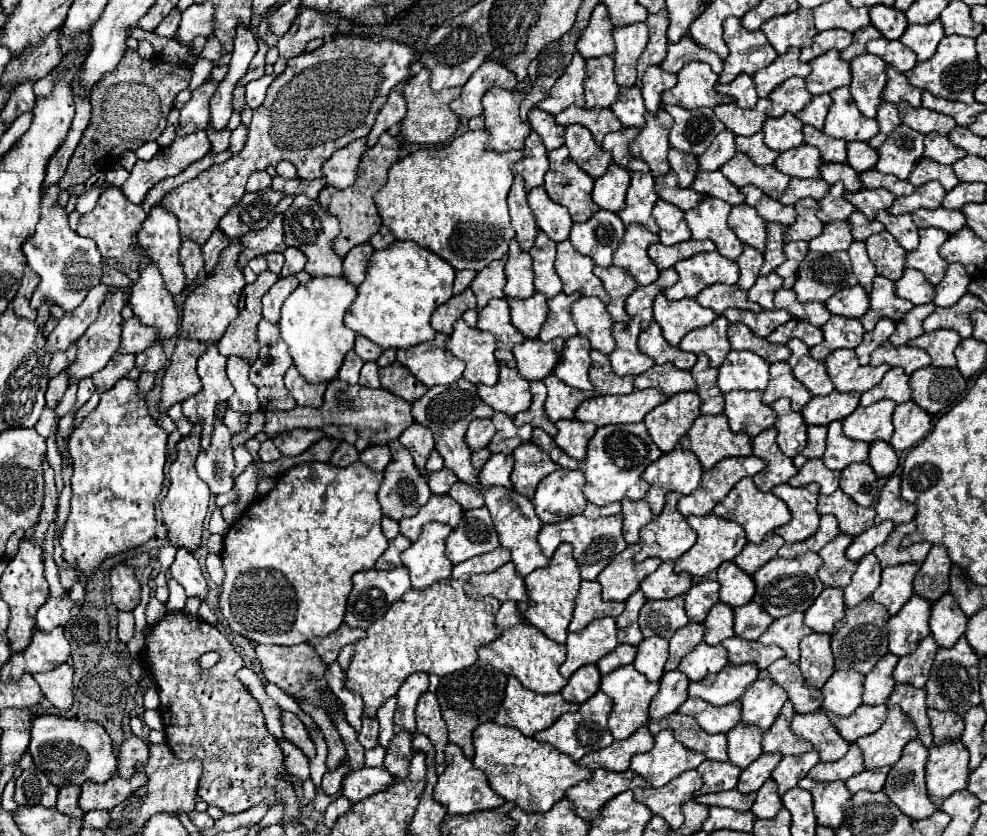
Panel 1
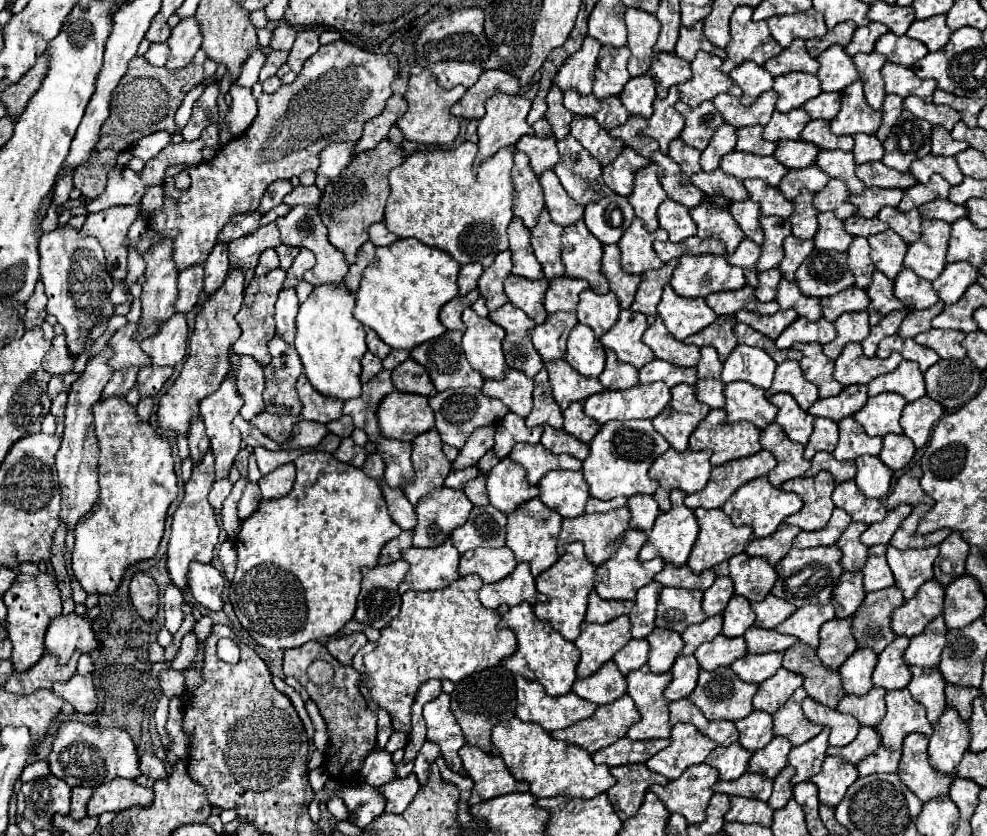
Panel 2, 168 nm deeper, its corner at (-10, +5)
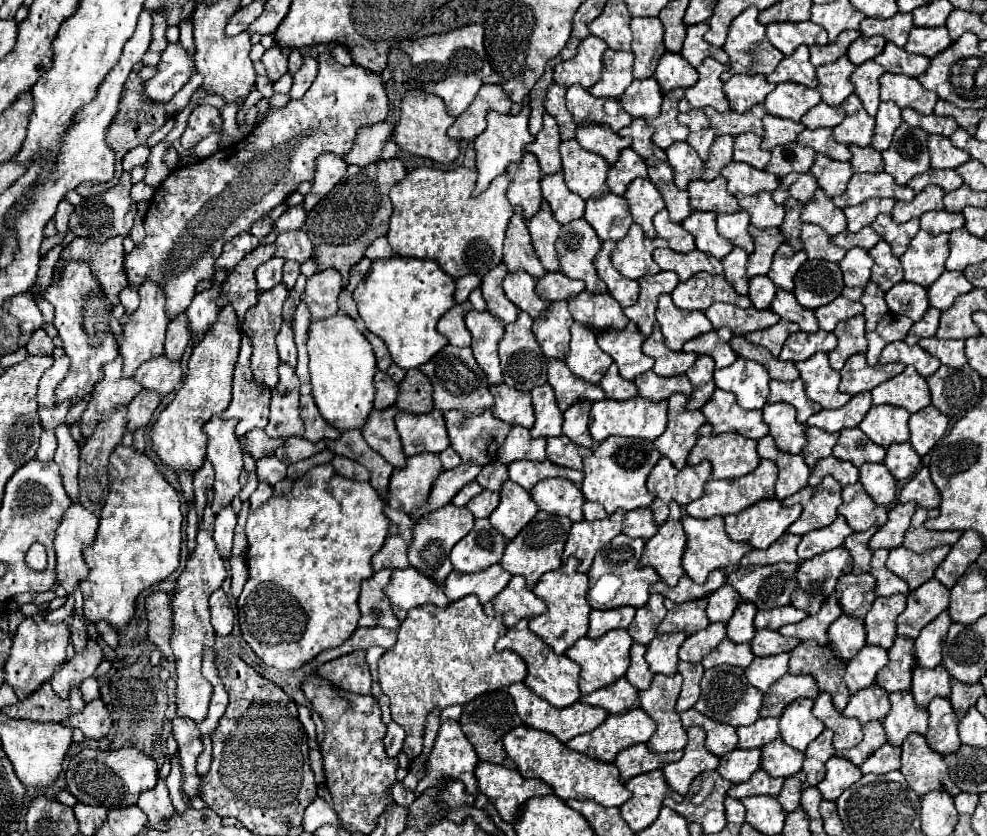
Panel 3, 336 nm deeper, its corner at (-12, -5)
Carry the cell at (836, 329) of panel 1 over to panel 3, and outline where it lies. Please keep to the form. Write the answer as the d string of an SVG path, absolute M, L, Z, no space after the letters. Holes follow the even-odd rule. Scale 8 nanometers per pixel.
M858 315L848 321L838 323L838 327L834 329L834 335L838 337L838 347L832 353L828 353L828 357L830 357L830 367L840 371L850 355L866 351L864 317Z

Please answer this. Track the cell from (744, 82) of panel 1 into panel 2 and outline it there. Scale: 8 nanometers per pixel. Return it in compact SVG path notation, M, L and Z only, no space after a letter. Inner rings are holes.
M752 61L742 63L736 69L732 69L730 77L742 89L742 97L740 97L742 105L752 105L752 101L756 101L760 93L772 89L772 83L774 83L774 77L764 67Z

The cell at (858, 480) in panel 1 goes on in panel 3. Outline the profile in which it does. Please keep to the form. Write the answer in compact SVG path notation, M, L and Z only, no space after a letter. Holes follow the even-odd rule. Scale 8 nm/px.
M864 463L860 467L860 483L866 493L882 507L888 507L896 497L896 479L882 463Z

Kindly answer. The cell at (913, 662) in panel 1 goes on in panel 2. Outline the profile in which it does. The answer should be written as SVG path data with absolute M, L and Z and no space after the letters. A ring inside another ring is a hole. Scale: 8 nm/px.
M936 617L934 621L928 623L928 629L920 633L920 637L912 637L910 645L904 653L904 659L908 665L918 665L918 667L938 667L940 663L940 653L946 645L946 623L944 617Z

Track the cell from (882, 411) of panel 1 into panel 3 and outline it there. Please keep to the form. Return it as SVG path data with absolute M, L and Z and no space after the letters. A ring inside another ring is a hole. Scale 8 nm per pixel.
M874 405L862 423L858 425L874 443L880 447L888 447L892 443L908 441L908 417L906 409L894 405Z

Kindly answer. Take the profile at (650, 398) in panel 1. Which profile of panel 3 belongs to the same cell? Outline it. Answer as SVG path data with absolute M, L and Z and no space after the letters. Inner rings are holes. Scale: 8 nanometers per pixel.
M634 397L628 401L596 401L592 405L590 415L590 435L596 441L604 441L610 435L626 435L626 437L640 437L654 441L658 435L666 429L666 413L668 413L668 401L650 401L644 397Z

